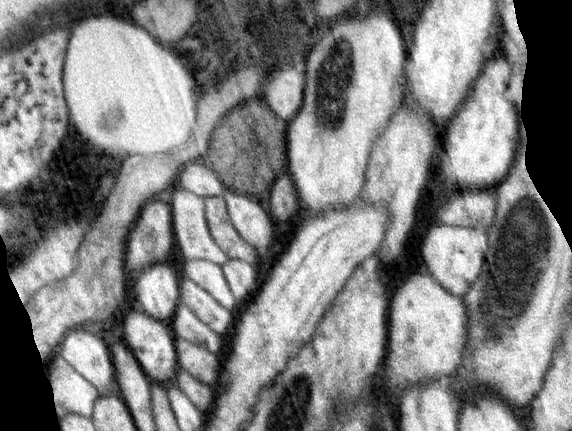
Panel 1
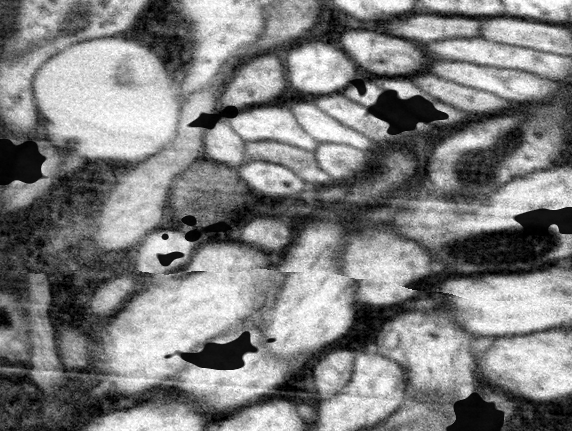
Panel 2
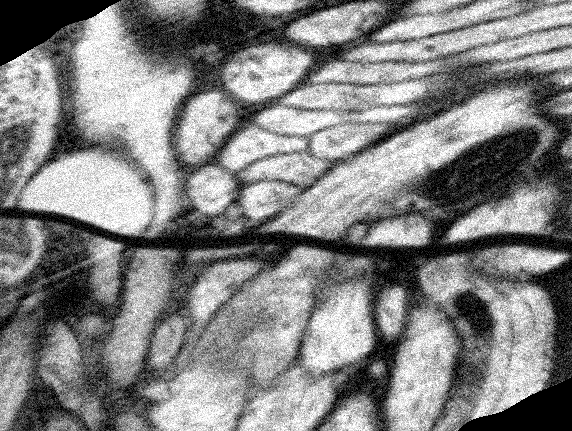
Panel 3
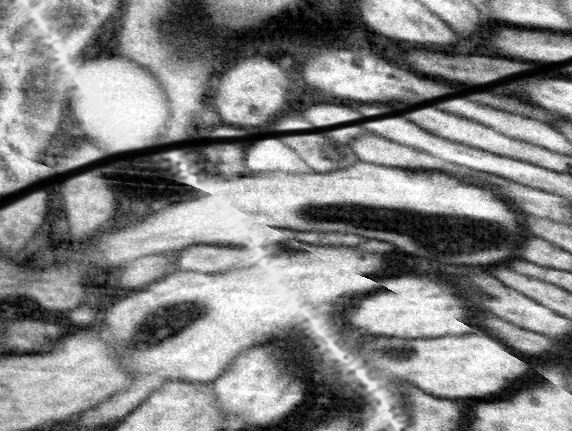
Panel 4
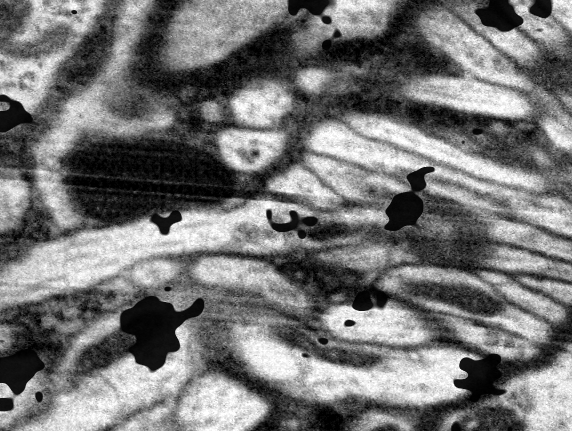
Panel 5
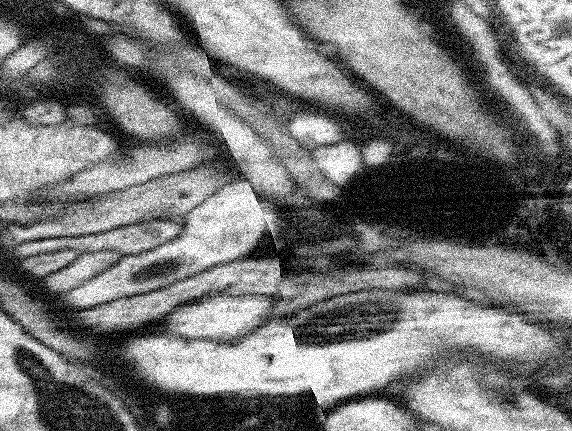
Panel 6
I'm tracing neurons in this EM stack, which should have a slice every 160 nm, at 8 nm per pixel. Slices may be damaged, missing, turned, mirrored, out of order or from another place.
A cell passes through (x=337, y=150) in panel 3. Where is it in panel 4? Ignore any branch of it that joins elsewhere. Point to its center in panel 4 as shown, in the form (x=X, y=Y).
(x=371, y=148)

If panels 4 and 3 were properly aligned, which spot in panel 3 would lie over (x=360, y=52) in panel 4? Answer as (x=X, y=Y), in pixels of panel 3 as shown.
(x=285, y=41)

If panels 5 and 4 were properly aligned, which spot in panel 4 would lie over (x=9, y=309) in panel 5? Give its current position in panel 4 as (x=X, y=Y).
(x=19, y=306)

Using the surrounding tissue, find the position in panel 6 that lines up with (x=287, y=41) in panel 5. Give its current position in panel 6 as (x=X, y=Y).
(x=291, y=51)

